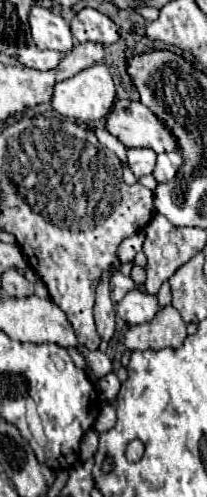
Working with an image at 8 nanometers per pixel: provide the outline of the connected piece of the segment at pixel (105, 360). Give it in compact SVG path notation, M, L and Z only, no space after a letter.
M80 346L78 350L80 350L80 354L86 358L86 362L90 364L90 368L94 370L94 374L96 374L98 378L114 372L114 370L112 370L112 362L110 362L110 358L108 358L104 352L100 352L100 350L90 352L90 350L86 350L84 346Z

